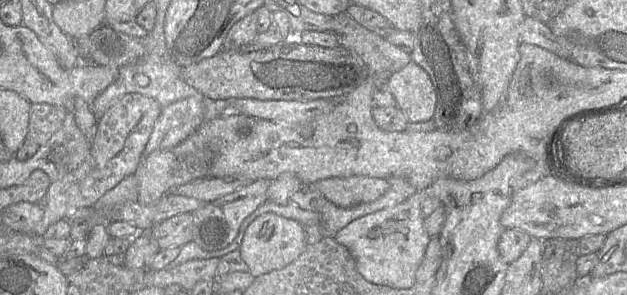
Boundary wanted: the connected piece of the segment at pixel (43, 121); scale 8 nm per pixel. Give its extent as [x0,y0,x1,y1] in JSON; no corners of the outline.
[27,104,68,147]

